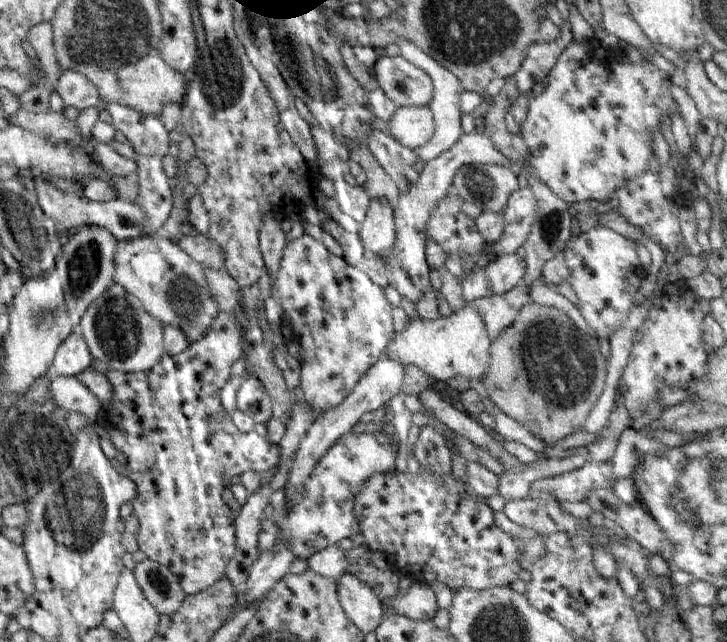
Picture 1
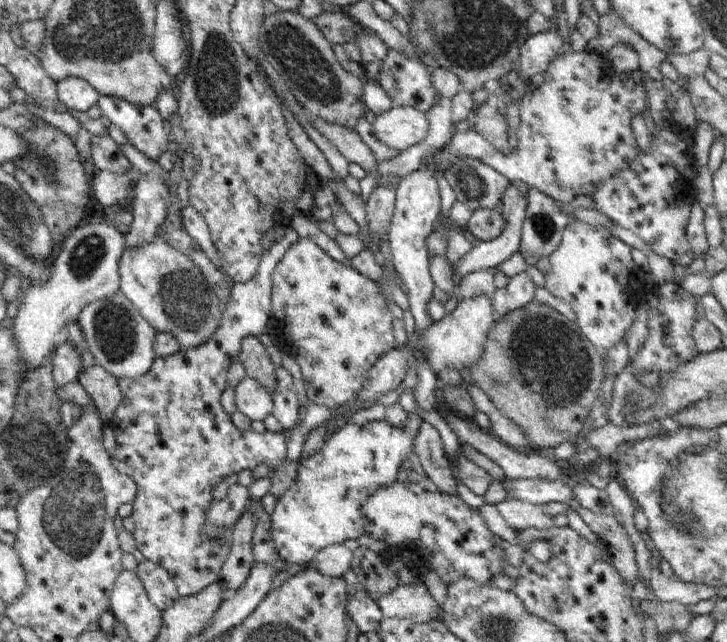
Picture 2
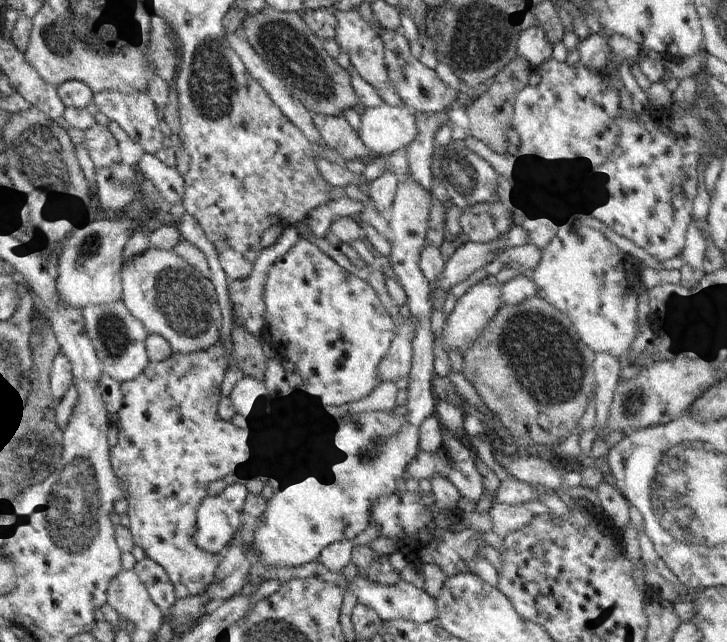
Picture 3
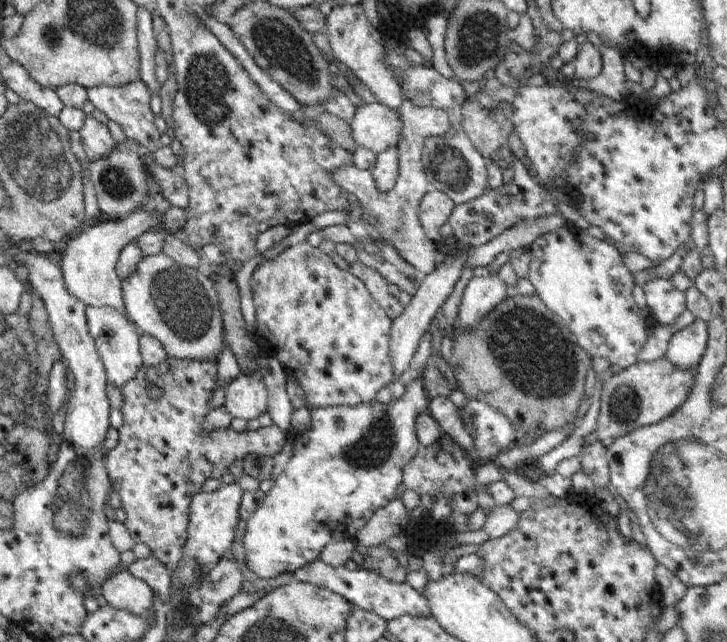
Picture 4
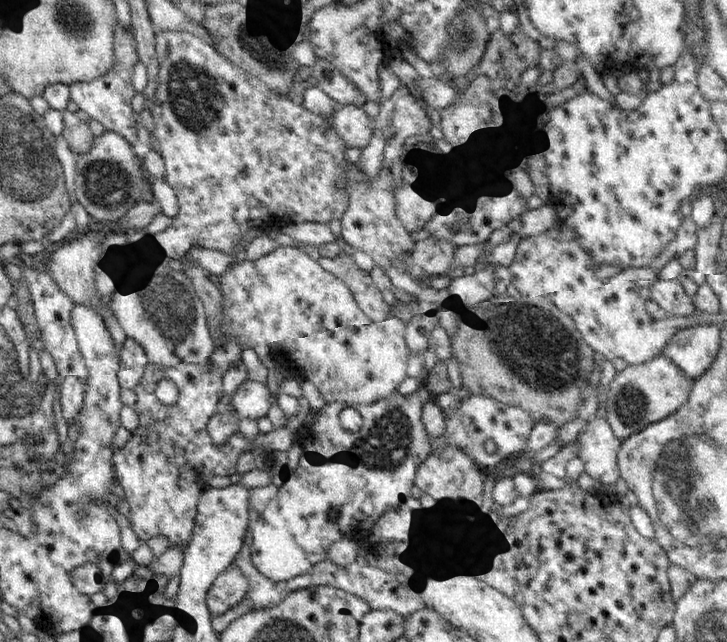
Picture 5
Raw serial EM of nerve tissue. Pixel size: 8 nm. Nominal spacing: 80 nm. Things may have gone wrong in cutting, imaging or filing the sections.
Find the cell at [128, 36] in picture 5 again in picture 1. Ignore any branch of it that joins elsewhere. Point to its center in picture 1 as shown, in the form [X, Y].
[147, 135]

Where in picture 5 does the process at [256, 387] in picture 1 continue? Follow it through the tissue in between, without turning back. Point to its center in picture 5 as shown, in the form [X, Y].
[253, 399]

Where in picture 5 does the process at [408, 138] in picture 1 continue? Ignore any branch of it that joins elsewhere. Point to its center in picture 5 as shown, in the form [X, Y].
[355, 128]

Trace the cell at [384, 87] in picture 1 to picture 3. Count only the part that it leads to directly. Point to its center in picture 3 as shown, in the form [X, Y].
[419, 87]

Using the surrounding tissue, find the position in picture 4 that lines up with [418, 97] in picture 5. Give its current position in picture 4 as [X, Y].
[432, 95]

